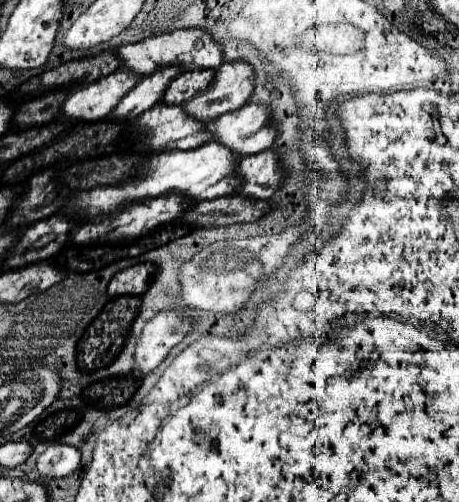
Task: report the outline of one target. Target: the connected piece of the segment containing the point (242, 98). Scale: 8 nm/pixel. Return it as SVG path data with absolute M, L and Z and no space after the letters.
M229 61L217 69L211 87L183 103L185 111L201 121L217 119L223 113L243 107L255 89L255 71L251 63Z

